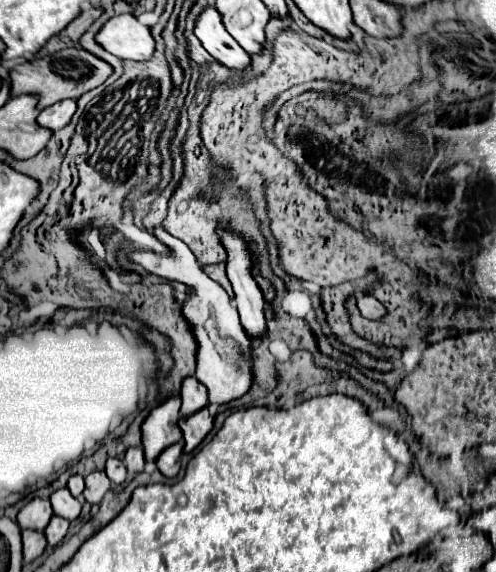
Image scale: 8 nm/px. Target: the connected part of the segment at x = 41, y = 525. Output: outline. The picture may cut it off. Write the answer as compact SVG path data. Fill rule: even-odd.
M33 498L27 506L21 508L17 522L21 528L31 528L31 530L45 530L49 520L53 516L51 502L45 498Z

